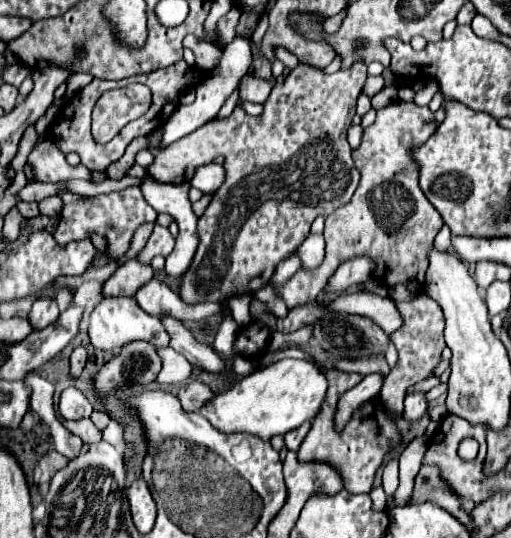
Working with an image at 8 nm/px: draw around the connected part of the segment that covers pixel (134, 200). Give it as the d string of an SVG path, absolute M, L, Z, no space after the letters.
M129 186L119 192L101 194L101 196L83 196L71 204L65 204L55 238L57 238L57 242L65 244L65 242L71 242L77 238L85 238L89 232L97 232L97 234L107 236L107 240L109 240L107 254L99 254L99 258L93 262L93 266L99 266L101 262L111 262L113 258L123 256L129 250L135 228L147 220L155 224L157 212L145 202L139 186Z

